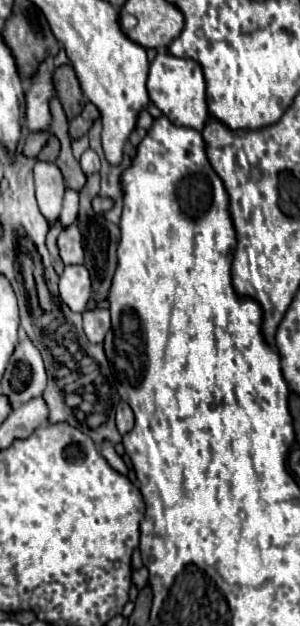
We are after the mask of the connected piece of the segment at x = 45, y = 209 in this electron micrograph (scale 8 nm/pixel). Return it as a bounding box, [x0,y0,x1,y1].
[33,160,65,226]

